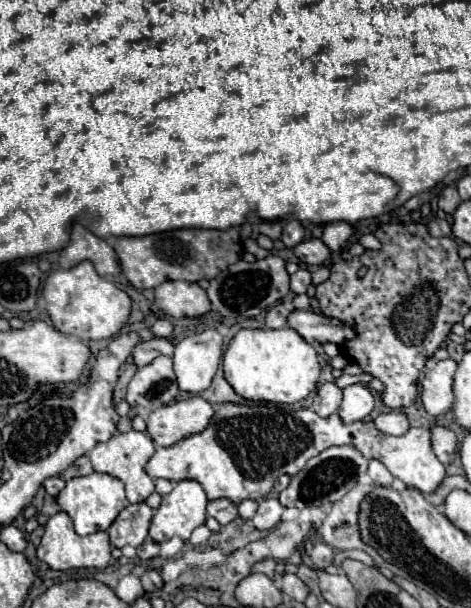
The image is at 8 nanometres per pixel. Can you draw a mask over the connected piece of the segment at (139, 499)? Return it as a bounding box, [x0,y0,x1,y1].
[89,431,155,503]

